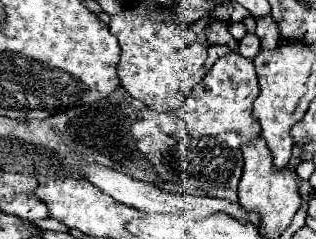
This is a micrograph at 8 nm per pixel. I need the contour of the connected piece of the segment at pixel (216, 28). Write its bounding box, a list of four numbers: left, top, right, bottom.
[190,18,238,52]

